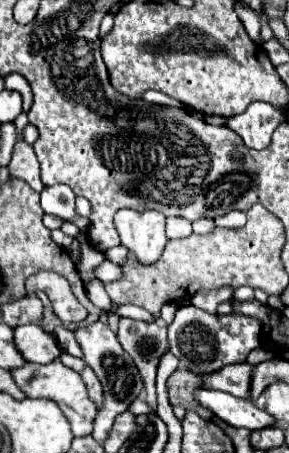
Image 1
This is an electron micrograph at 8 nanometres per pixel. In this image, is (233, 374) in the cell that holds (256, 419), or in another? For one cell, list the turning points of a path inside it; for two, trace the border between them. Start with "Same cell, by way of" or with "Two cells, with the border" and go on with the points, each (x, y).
Two cells, with the border (202, 387), (208, 389), (222, 390), (241, 398), (249, 398)

